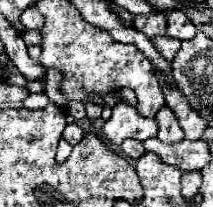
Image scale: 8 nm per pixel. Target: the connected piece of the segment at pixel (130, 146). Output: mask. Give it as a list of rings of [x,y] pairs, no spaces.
[[[125,140],[125,142],[121,144],[121,150],[123,150],[123,154],[125,154],[127,158],[131,158],[131,160],[137,160],[137,158],[143,156],[143,152],[145,152],[143,142],[139,142],[139,140]]]

